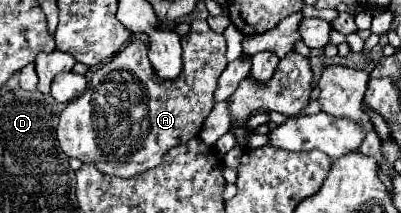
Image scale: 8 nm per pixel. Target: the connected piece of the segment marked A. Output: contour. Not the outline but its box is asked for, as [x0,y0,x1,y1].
[56,18,228,178]

